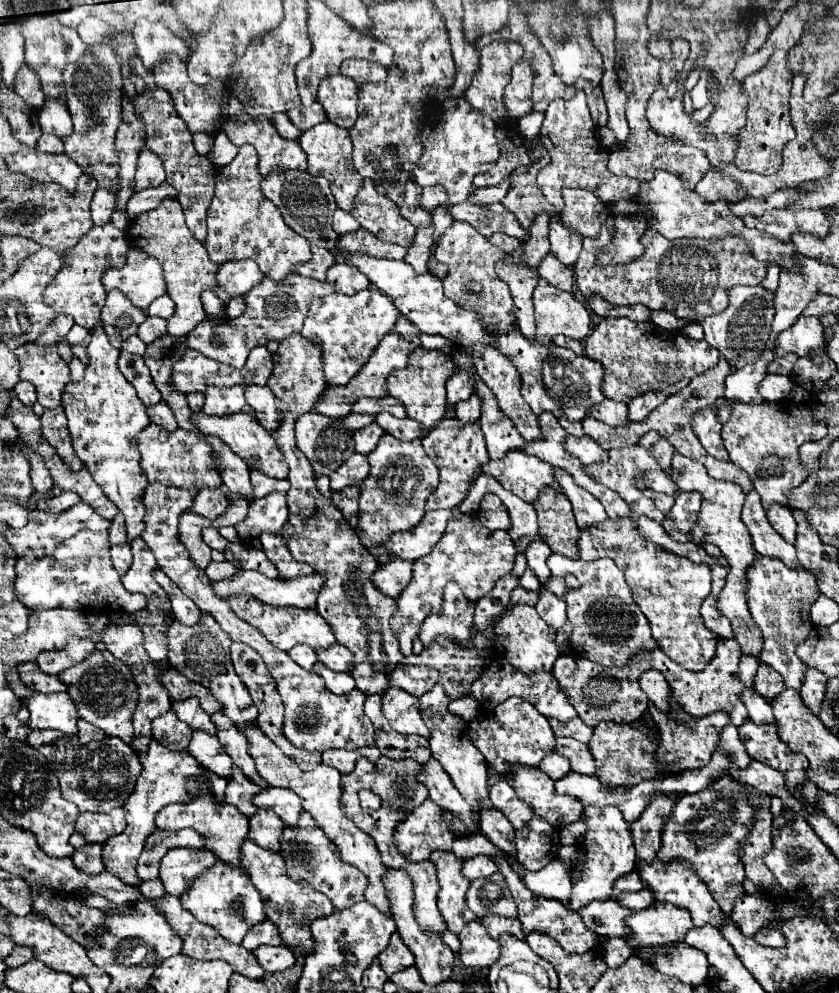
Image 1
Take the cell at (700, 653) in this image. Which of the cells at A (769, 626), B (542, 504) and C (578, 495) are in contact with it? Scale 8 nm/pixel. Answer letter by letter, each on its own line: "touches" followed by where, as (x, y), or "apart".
A: apart
B: touches (577, 544)
C: touches (594, 524)

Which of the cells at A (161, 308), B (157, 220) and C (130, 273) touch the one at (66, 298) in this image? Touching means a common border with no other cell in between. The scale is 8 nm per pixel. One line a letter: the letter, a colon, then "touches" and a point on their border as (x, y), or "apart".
A: apart
B: touches (127, 239)
C: touches (113, 267)

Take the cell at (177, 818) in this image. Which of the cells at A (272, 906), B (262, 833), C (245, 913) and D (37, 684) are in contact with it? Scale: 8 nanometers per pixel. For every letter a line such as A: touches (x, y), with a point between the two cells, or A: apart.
A: touches (241, 857)
B: touches (248, 828)
C: touches (234, 867)
D: apart

